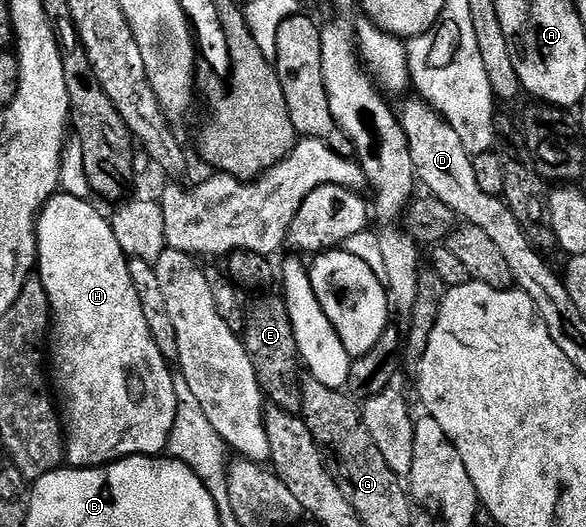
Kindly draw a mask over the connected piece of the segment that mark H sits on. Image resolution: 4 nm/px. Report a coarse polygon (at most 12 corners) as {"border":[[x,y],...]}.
{"border":[[110,221],[35,228],[65,462],[166,451],[175,374]]}

